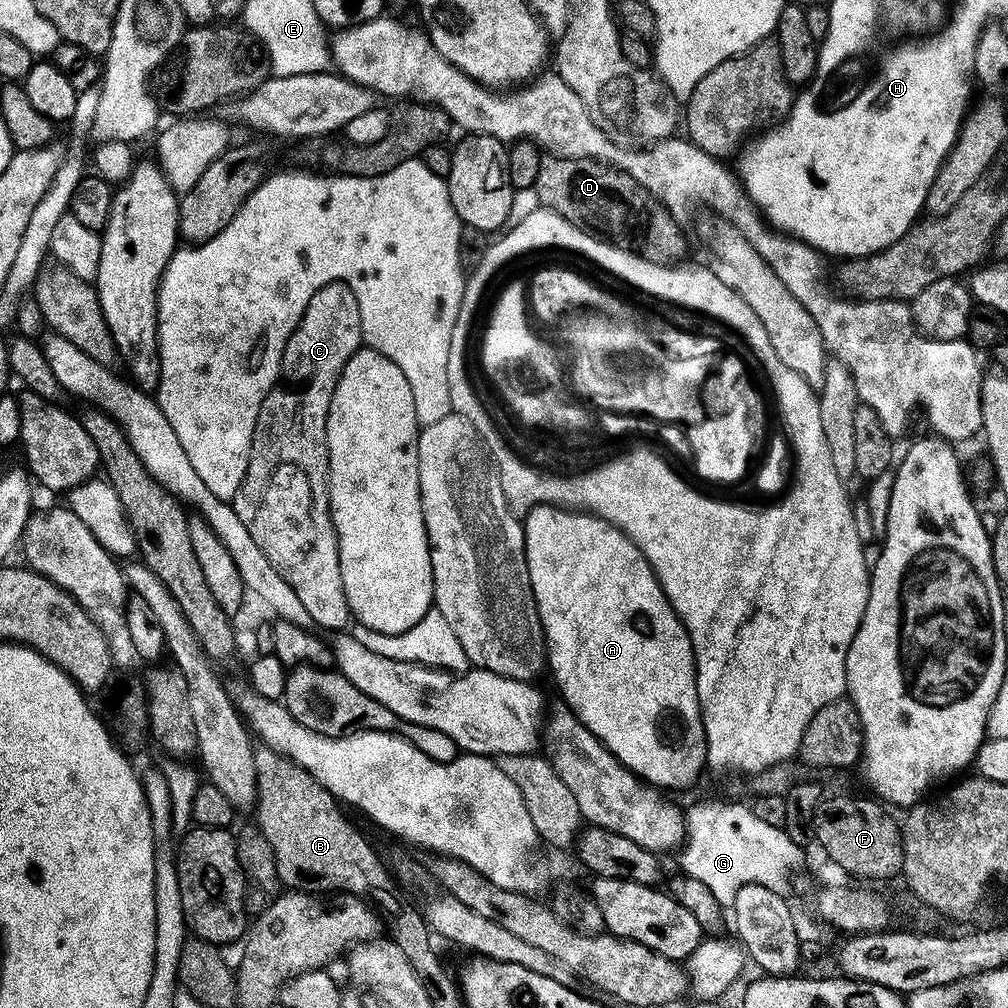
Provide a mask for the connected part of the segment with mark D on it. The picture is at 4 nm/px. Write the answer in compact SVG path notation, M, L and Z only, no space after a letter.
M544 154L540 157L535 188L540 207L558 213L583 232L611 242L617 248L627 248L654 264L675 265L684 252L684 236L676 217L615 164Z

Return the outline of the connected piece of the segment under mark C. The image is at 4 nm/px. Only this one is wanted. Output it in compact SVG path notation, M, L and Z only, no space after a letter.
M343 280L323 284L314 298L310 298L300 324L286 342L280 379L266 394L258 422L254 426L246 478L242 478L242 486L238 486L236 495L230 501L242 526L250 530L250 538L254 538L262 554L266 554L270 566L274 566L274 570L278 570L278 574L290 582L294 594L302 598L302 606L306 606L313 625L340 628L336 630L349 627L350 613L342 586L338 538L332 525L332 511L328 501L326 418L330 414L330 398L334 398L338 378L346 362L350 362L352 355L362 347L363 339L360 307L358 298L354 298L354 290L350 290L350 286Z

